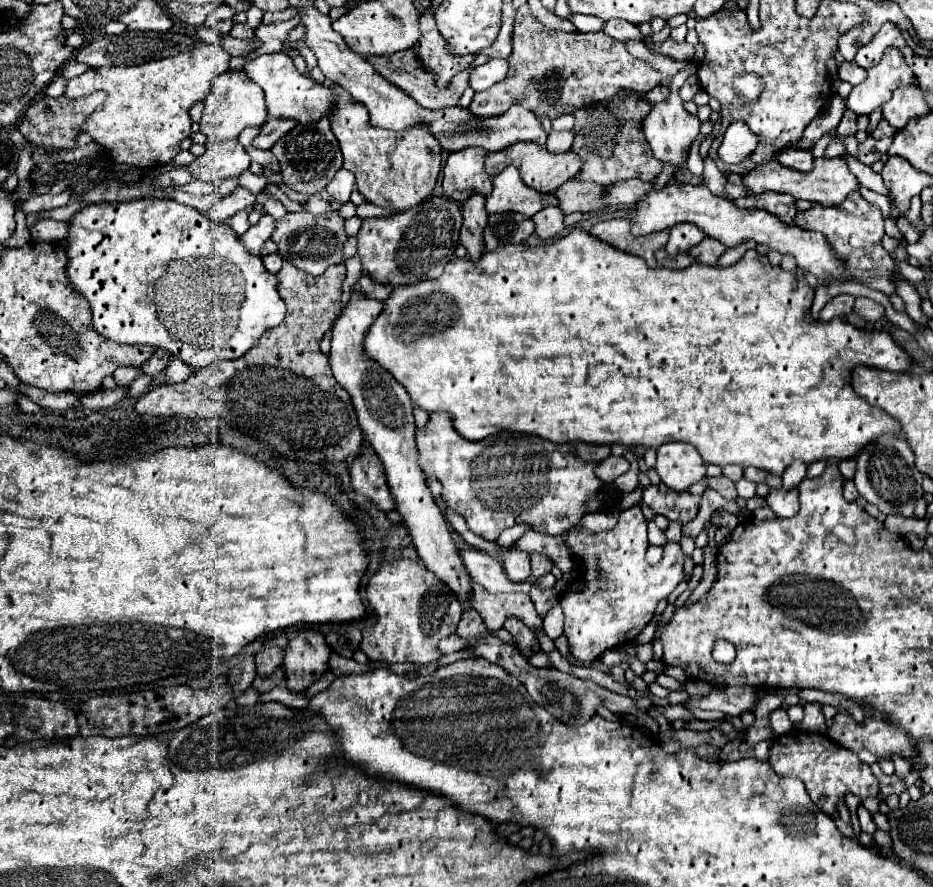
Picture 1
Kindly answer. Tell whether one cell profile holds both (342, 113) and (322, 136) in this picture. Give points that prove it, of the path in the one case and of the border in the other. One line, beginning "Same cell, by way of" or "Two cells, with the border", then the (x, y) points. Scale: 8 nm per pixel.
Two cells, with the border (328, 117), (330, 120), (331, 130), (333, 131), (335, 138), (337, 138), (339, 148), (341, 149), (341, 154), (343, 155), (342, 167)

